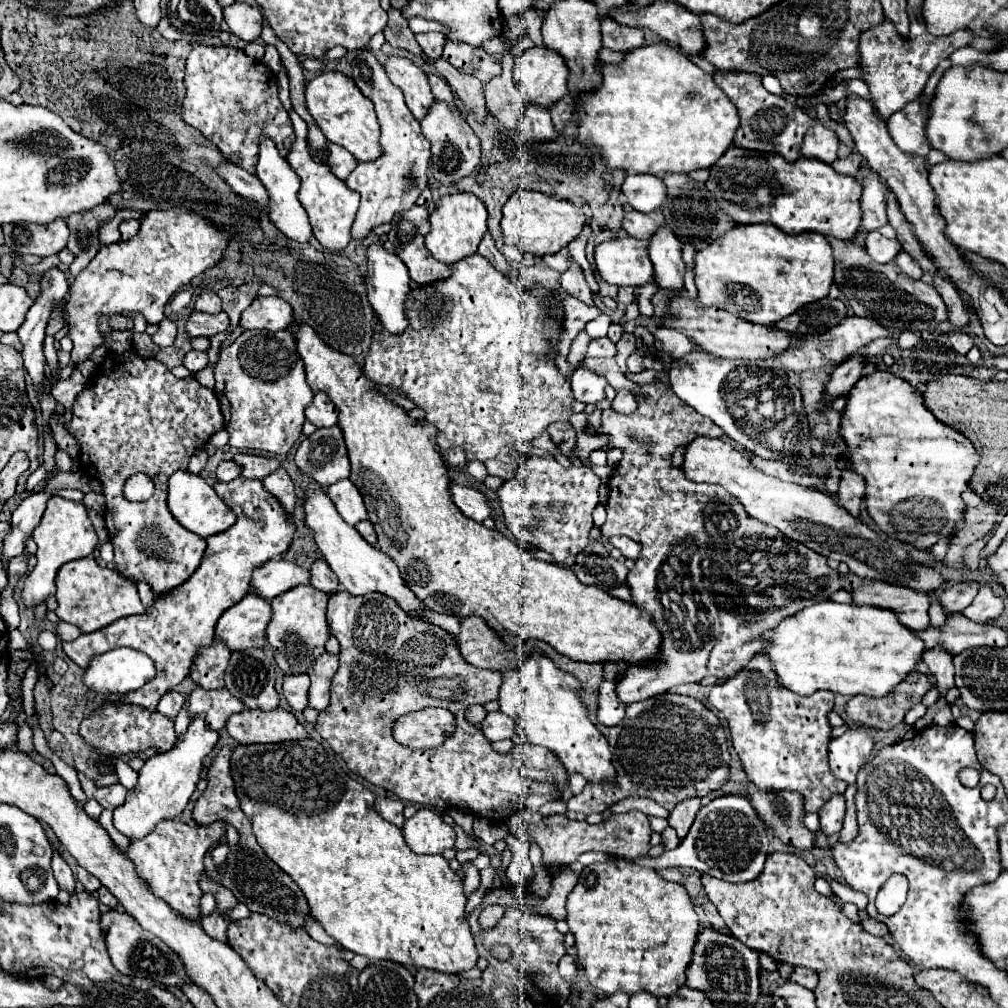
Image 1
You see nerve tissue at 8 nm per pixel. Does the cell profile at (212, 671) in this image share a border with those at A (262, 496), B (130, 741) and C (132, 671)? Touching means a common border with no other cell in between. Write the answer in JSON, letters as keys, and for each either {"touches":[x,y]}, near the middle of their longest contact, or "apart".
{"A":{"touches":[198,654]},"B":"apart","C":"apart"}

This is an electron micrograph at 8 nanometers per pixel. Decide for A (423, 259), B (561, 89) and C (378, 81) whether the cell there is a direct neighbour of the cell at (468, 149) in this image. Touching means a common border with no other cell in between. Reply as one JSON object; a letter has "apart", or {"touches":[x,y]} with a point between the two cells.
{"A":"apart","B":"apart","C":{"touches":[427,140]}}

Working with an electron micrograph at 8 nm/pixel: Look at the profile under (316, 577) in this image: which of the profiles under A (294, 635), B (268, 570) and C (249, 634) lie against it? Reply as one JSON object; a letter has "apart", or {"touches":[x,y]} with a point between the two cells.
{"A":{"touches":[319,589]},"B":{"touches":[309,575]},"C":"apart"}

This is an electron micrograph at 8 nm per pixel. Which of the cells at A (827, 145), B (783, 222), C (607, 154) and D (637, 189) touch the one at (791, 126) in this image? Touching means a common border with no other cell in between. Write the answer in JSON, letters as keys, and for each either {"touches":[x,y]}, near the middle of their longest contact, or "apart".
{"A":{"touches":[804,137]},"B":{"touches":[779,155]},"C":{"touches":[737,112]},"D":"apart"}

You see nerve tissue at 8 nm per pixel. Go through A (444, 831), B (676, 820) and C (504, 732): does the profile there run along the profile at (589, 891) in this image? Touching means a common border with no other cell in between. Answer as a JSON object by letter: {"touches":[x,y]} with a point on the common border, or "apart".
{"A":"apart","B":"apart","C":"apart"}

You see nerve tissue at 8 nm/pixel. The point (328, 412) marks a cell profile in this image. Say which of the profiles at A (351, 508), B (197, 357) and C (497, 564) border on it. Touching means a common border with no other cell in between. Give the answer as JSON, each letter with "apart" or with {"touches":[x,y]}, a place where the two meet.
{"A":"apart","B":"apart","C":{"touches":[332,401]}}

